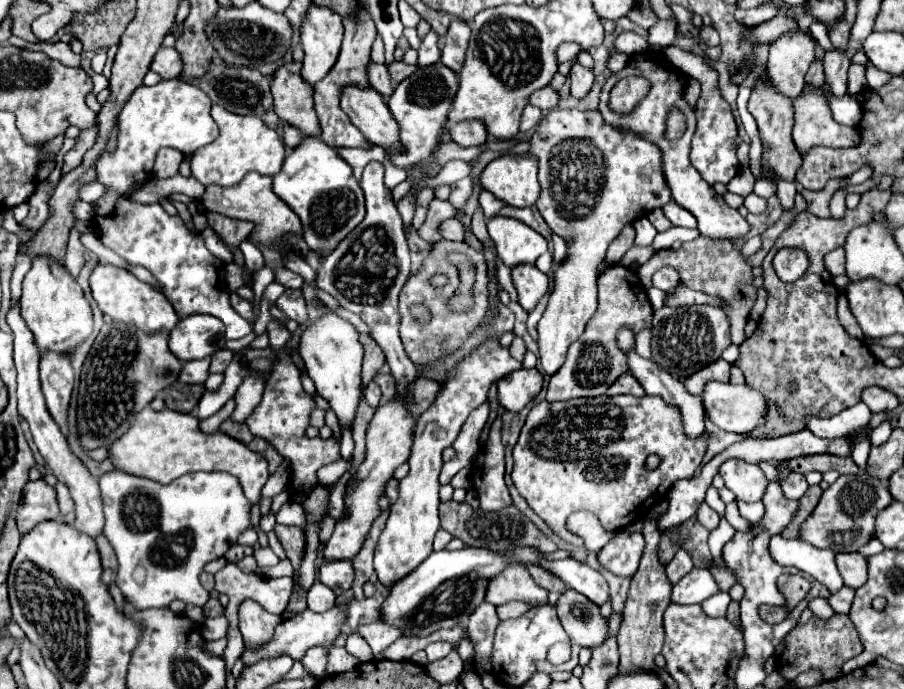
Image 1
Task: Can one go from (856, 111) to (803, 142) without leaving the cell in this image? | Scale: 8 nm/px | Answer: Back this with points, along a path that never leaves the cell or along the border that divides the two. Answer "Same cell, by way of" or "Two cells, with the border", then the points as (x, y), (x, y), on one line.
Two cells, with the border (823, 87), (834, 120), (856, 130)

